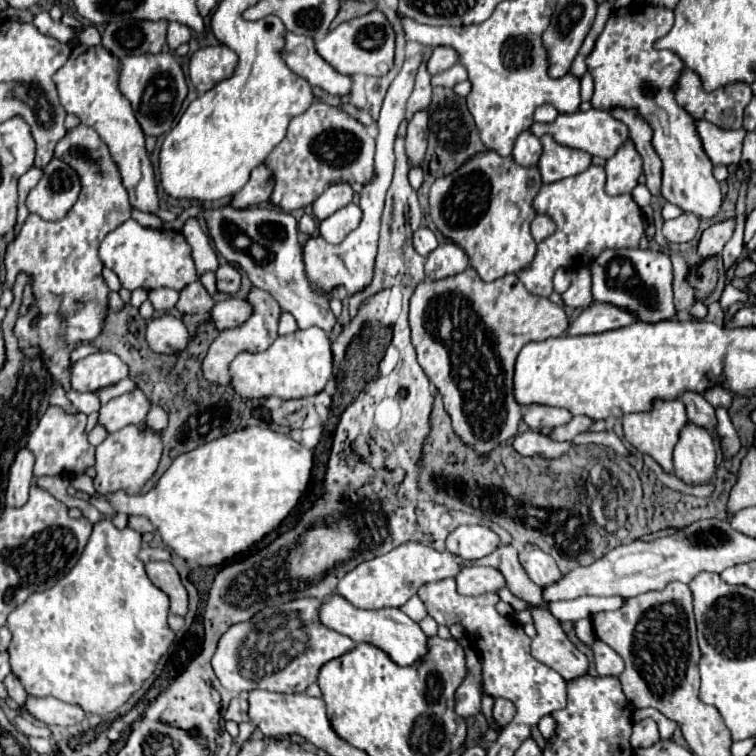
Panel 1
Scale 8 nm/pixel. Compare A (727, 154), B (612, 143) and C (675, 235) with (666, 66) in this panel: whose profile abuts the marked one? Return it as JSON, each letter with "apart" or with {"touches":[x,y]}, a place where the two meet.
{"A":{"touches":[701,143]},"B":{"touches":[600,108]},"C":{"touches":[693,214]}}

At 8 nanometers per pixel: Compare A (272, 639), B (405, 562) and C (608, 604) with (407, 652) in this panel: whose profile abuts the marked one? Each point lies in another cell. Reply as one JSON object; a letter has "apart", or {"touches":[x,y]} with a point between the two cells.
{"A":{"touches":[332,628]},"B":{"touches":[363,608]},"C":"apart"}

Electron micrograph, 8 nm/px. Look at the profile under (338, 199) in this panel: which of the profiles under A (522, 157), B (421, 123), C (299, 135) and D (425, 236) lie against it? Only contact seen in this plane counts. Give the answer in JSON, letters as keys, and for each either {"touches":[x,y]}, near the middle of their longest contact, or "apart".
{"A":"apart","B":"apart","C":{"touches":[327,188]},"D":"apart"}

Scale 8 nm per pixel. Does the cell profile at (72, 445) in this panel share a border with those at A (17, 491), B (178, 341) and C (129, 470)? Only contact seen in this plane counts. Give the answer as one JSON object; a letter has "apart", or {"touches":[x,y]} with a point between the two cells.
{"A":{"touches":[34,460]},"B":"apart","C":{"touches":[94,456]}}

